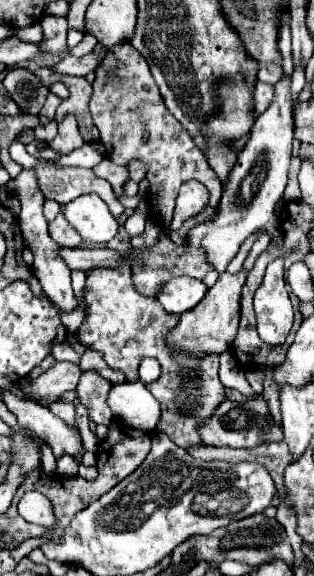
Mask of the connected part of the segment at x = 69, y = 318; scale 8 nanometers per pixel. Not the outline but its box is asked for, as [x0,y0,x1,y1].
[59,307,85,333]

